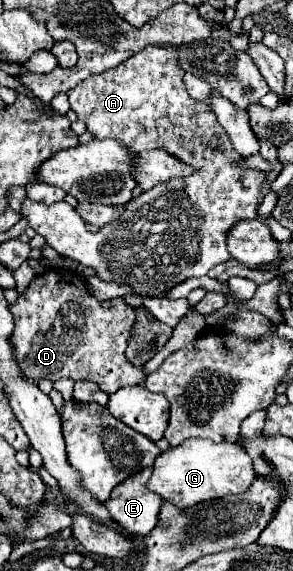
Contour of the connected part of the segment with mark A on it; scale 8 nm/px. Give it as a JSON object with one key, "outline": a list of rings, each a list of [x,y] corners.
{"outline":[[[150,45],[118,67],[80,81],[68,91],[68,97],[70,109],[78,115],[80,121],[86,123],[88,131],[94,133],[96,139],[116,139],[130,147],[130,151],[166,149],[168,153],[176,155],[196,169],[192,177],[172,179],[170,183],[160,183],[154,189],[144,191],[140,197],[128,203],[126,213],[118,221],[102,227],[96,233],[90,233],[86,229],[82,217],[66,201],[44,205],[26,199],[22,205],[22,217],[28,219],[28,225],[34,227],[36,233],[40,233],[46,243],[52,245],[60,255],[70,257],[84,267],[92,267],[102,281],[128,285],[132,293],[140,295],[142,299],[164,297],[174,285],[184,283],[190,277],[204,277],[214,265],[228,261],[230,253],[226,249],[226,233],[236,221],[258,217],[258,195],[266,179],[264,171],[236,167],[236,161],[240,161],[242,157],[232,149],[232,143],[228,141],[220,123],[214,119],[214,113],[210,113],[204,103],[194,101],[188,95],[182,81],[184,71],[178,67],[176,61],[176,47]]]}

